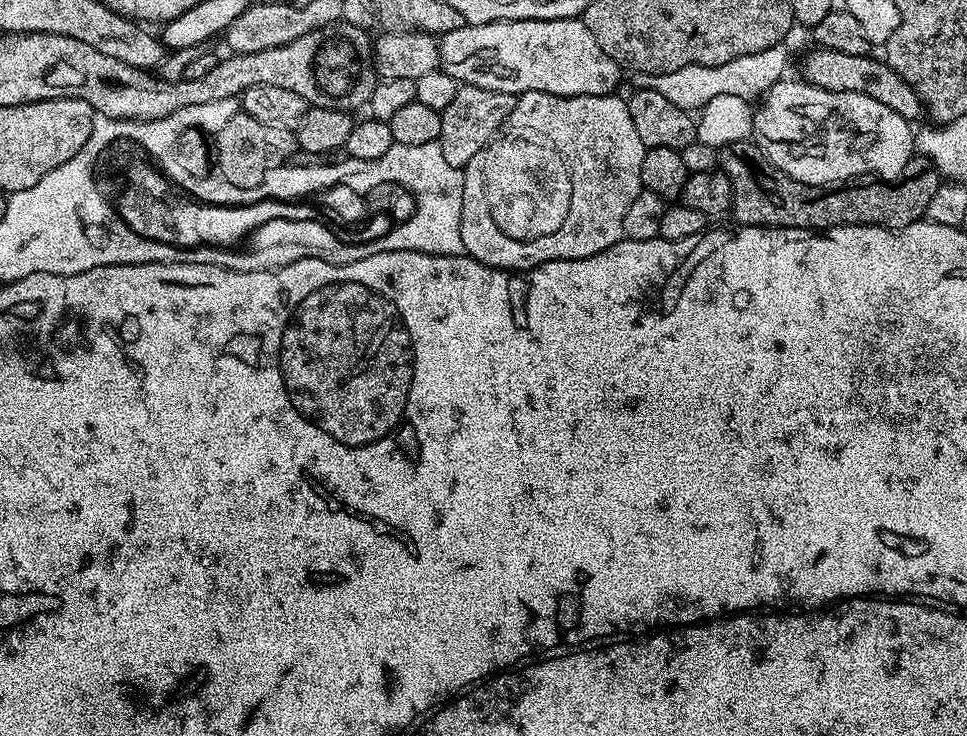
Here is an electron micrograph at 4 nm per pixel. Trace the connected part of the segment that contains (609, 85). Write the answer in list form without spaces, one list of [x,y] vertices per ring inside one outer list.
[[[583,19],[503,20],[498,23],[469,24],[439,39],[440,68],[461,85],[498,90],[515,96],[527,92],[555,96],[608,96],[617,91],[622,66],[614,61],[594,39]]]

